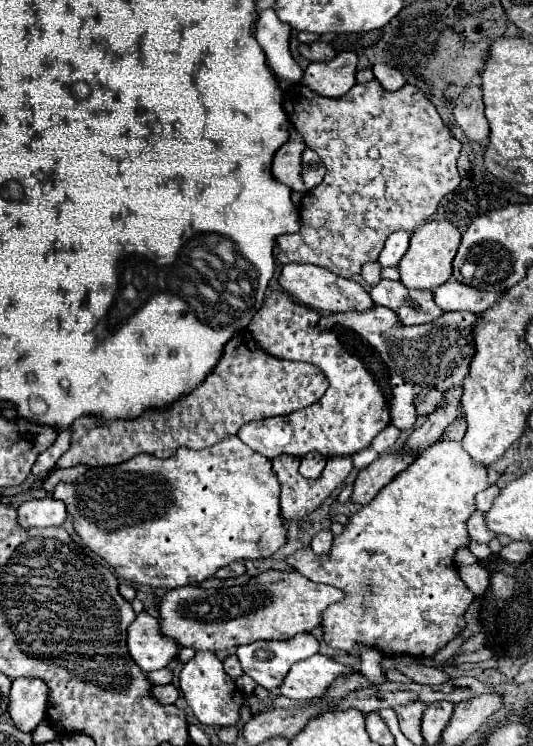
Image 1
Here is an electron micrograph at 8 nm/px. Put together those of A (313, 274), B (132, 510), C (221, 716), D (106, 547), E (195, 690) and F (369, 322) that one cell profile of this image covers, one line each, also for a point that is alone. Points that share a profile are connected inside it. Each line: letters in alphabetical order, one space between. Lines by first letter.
A
B D
C E
F

